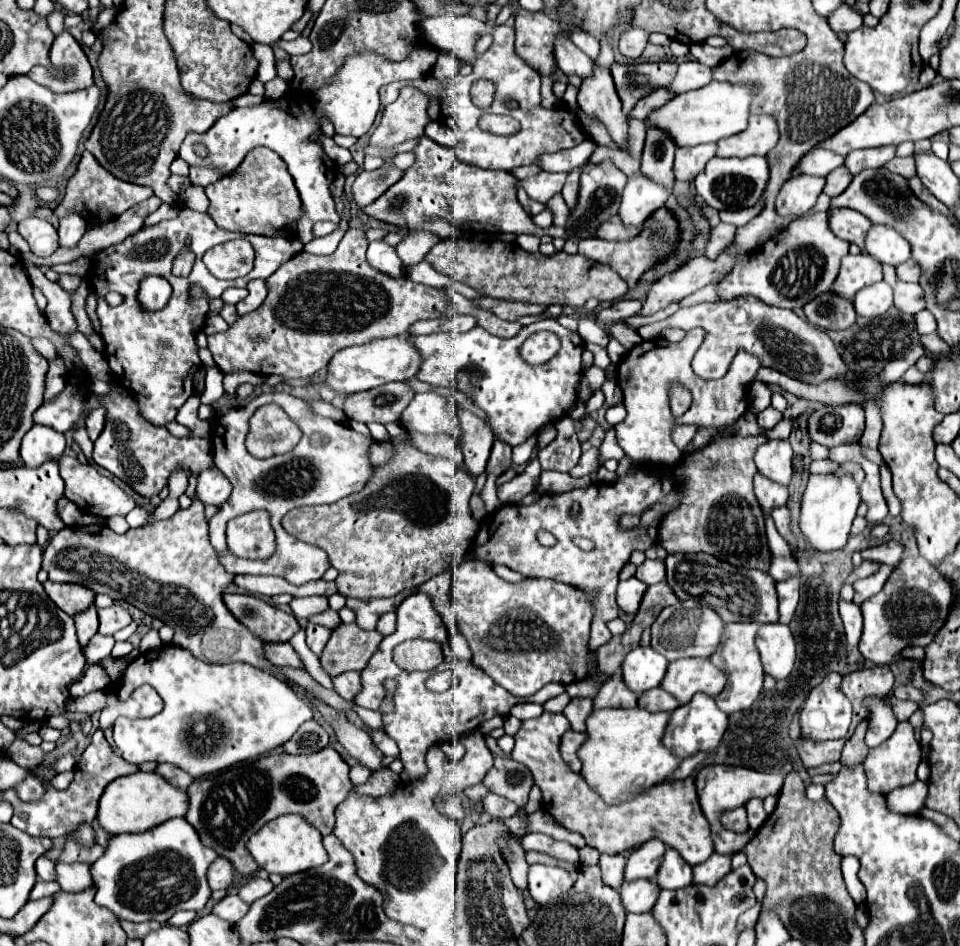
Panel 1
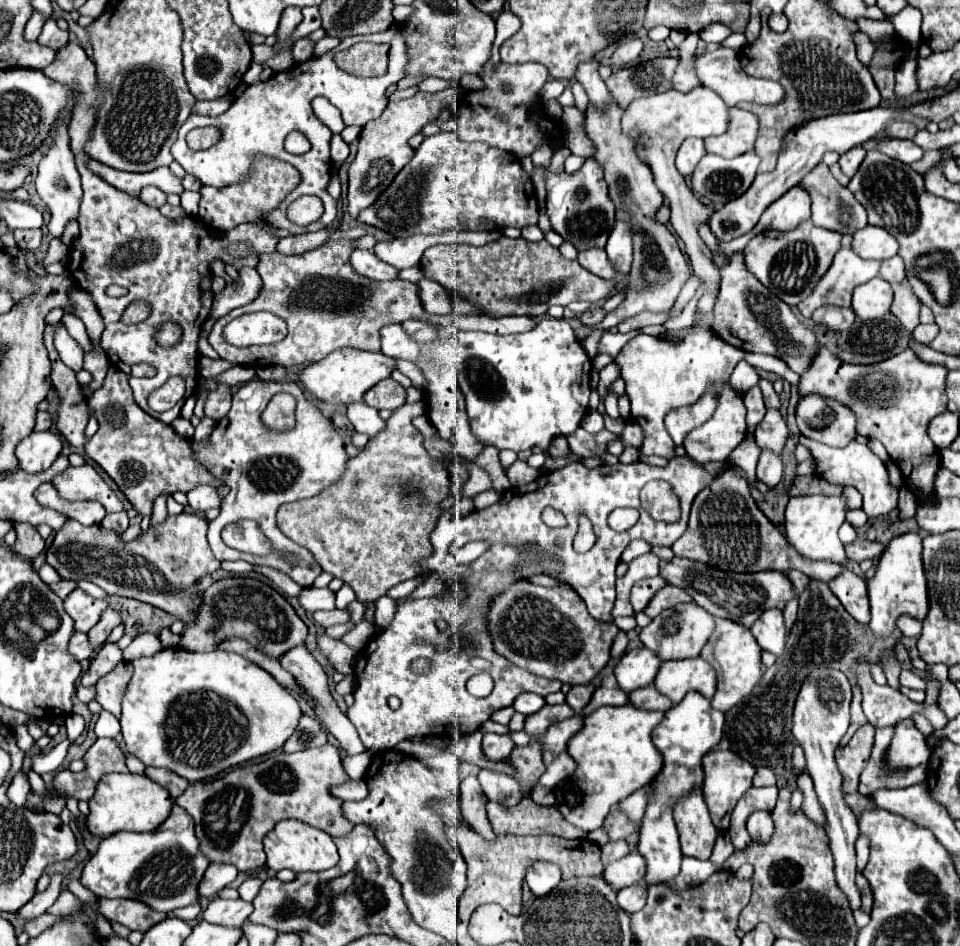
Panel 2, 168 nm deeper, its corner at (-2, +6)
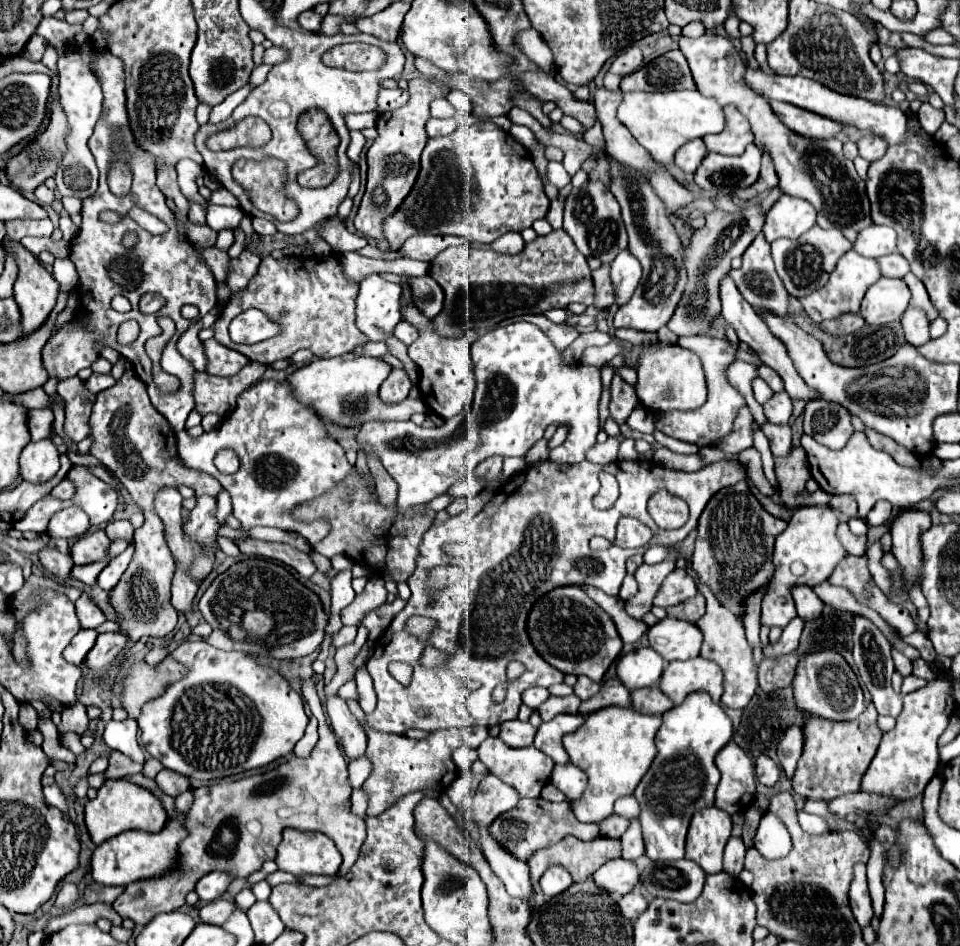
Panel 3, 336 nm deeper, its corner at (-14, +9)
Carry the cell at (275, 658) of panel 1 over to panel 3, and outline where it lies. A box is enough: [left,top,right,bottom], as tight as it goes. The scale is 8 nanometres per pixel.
[325,696,367,758]

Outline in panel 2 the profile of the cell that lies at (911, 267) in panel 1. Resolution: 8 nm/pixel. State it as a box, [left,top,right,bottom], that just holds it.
[879,257,905,283]

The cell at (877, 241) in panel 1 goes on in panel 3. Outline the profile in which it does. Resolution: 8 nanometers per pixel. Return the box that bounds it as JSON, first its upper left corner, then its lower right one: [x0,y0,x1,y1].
[853,224,897,258]

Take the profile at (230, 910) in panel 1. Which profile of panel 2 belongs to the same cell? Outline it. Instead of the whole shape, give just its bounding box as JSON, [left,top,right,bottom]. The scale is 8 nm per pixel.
[201,897,253,927]

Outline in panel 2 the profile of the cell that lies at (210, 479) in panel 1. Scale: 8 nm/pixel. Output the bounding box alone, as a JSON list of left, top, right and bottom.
[187,485,221,513]

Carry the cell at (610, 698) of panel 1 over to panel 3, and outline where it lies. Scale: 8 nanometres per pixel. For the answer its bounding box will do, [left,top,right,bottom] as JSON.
[579,678,631,716]

